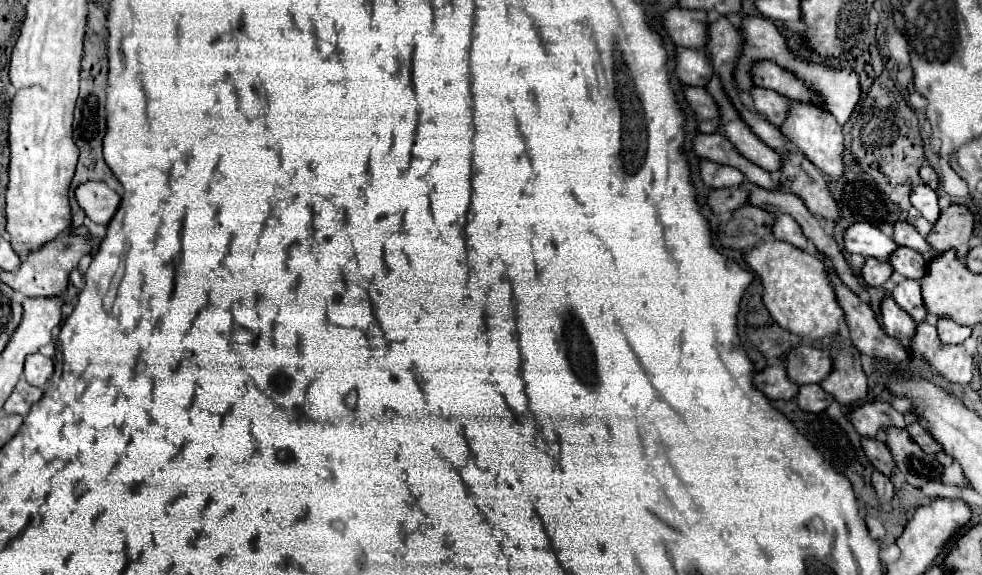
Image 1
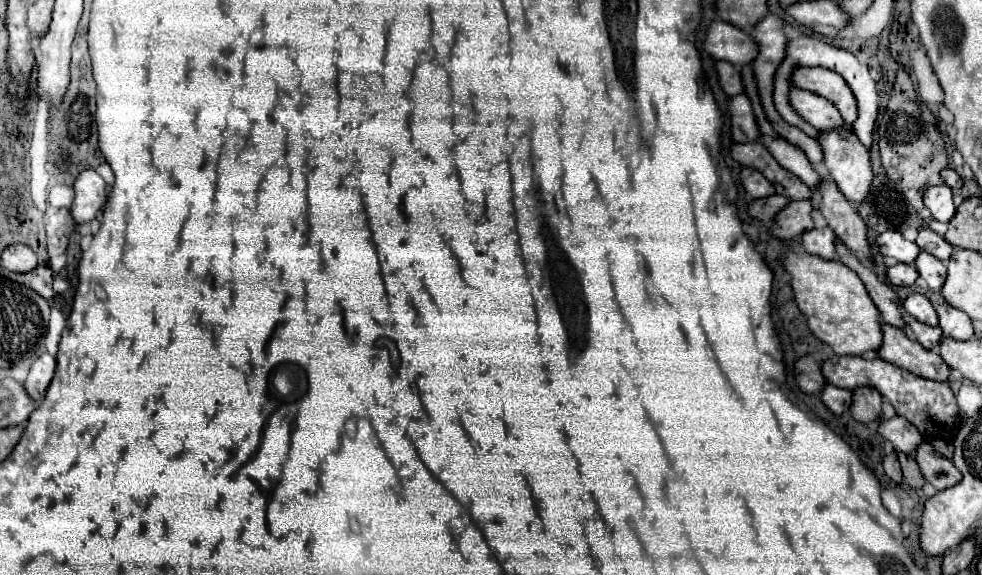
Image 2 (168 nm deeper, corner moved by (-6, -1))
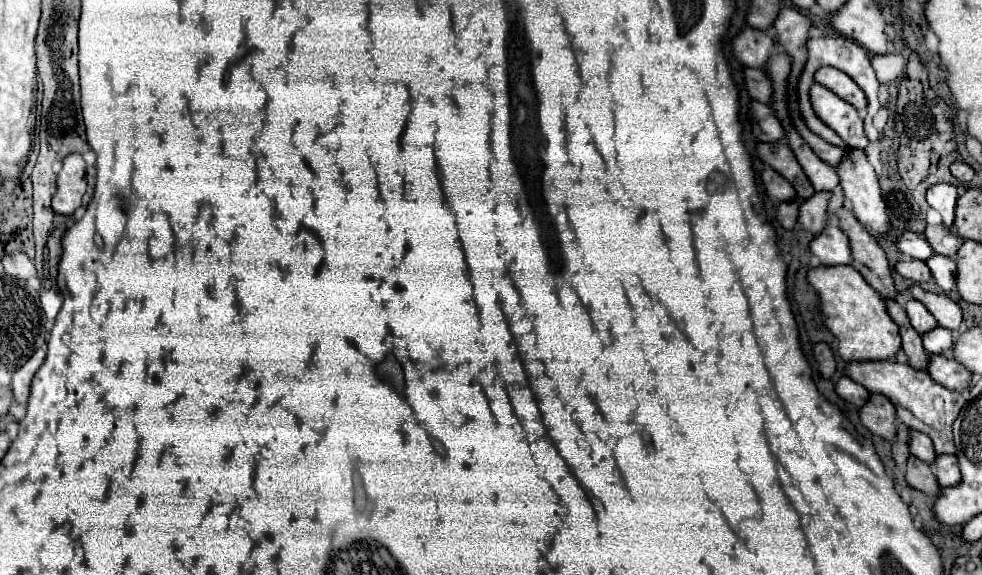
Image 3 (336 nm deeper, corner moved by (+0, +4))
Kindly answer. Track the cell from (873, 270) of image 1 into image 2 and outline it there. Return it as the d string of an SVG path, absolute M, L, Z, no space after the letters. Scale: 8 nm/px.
M897 263L893 267L887 267L887 279L891 281L891 285L899 285L899 287L905 287L905 285L913 285L915 279L917 279L917 271L913 265L905 265L905 263Z

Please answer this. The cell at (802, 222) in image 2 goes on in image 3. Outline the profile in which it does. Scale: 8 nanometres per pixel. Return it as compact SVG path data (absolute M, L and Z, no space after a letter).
M815 192L813 198L805 200L801 204L801 216L799 226L803 230L809 230L813 234L819 234L827 226L827 204L831 200L831 192Z

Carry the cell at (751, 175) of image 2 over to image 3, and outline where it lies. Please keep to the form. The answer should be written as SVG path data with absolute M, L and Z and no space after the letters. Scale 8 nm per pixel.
M773 168L765 170L765 172L761 174L761 180L763 180L763 184L765 184L765 194L767 194L769 198L777 200L777 202L787 202L787 200L793 200L793 198L797 196L795 188L793 188L779 172L775 172Z

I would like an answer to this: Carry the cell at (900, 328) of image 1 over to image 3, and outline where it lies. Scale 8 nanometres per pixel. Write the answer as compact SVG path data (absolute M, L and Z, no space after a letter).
M937 326L933 332L927 332L923 336L925 350L929 354L935 354L935 356L947 354L949 350L953 350L953 344L955 344L953 330L947 330L947 328L941 328L941 326Z

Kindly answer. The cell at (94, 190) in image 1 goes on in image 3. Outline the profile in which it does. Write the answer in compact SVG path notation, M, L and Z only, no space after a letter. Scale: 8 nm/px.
M69 154L63 160L63 168L57 174L57 192L51 198L51 208L59 214L73 214L81 206L81 198L87 190L85 162L81 154Z

